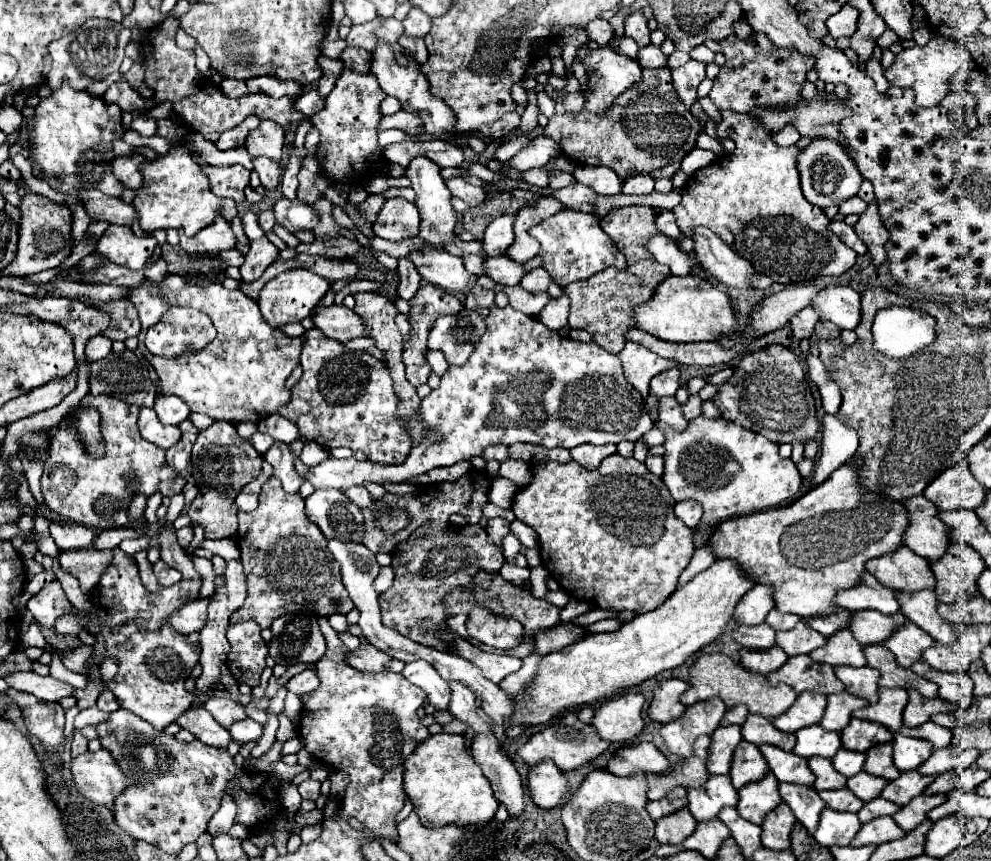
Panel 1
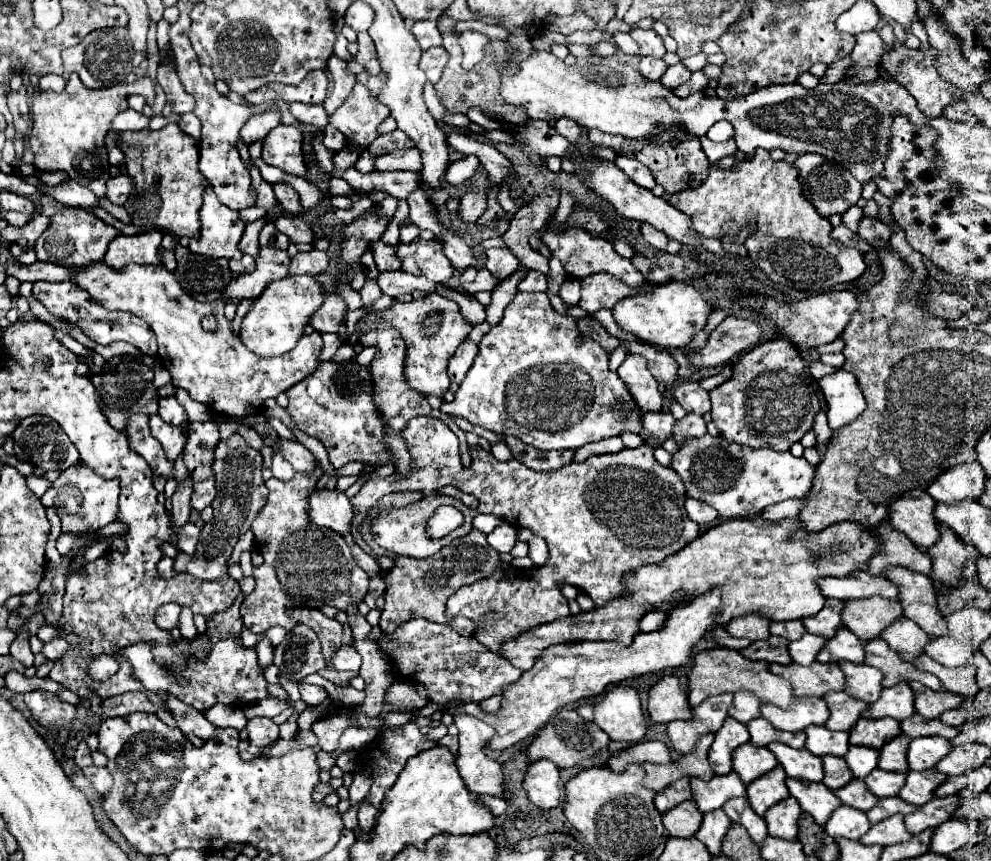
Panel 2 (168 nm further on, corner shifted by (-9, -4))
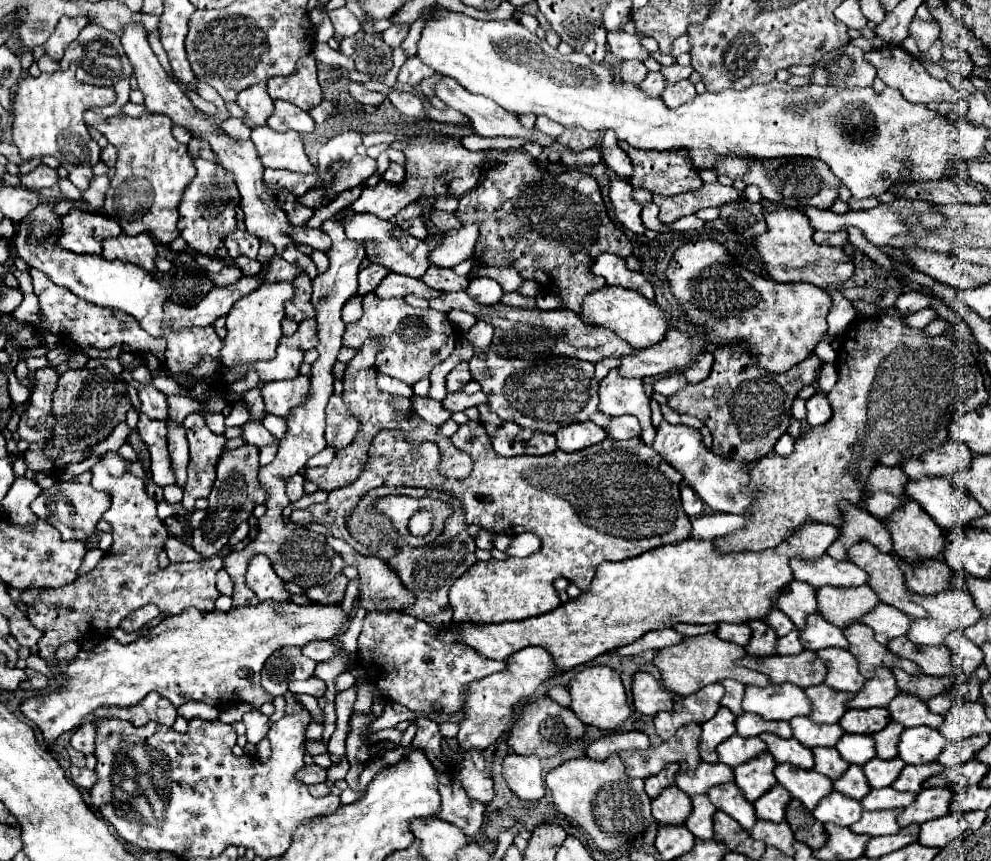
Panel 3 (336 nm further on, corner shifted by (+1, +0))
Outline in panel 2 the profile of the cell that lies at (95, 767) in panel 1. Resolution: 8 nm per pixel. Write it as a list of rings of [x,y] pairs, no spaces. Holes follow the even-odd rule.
[[[87,766],[87,768],[83,768],[83,774],[91,780],[91,784],[95,786],[95,790],[97,790],[99,794],[105,794],[105,792],[111,788],[111,784],[113,784],[113,778],[111,778],[111,774],[107,772],[107,768]]]

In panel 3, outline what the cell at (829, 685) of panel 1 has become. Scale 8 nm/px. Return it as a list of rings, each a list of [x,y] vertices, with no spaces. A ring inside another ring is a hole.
[[[803,650],[797,656],[779,656],[779,654],[765,658],[745,656],[739,660],[739,664],[767,674],[773,684],[791,682],[799,688],[817,686],[825,680],[827,674],[825,662],[821,662],[821,658],[817,658],[817,654],[809,650]]]

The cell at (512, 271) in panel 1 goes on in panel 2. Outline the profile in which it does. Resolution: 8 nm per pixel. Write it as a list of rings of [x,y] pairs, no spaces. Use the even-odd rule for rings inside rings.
[[[481,268],[479,272],[477,272],[477,278],[473,280],[473,282],[459,282],[461,284],[461,288],[465,290],[465,292],[469,292],[469,294],[477,294],[477,292],[481,292],[481,290],[495,290],[495,282],[493,282],[493,274],[489,274],[485,268]]]

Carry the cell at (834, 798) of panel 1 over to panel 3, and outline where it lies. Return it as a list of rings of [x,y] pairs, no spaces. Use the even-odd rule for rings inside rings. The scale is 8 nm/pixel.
[[[849,766],[847,772],[833,782],[833,788],[837,792],[841,792],[843,796],[853,798],[853,800],[861,800],[871,790],[861,766]]]

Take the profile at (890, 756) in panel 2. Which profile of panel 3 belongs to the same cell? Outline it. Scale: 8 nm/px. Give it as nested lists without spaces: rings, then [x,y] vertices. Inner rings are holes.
[[[889,722],[889,726],[885,726],[881,732],[873,734],[877,758],[881,758],[881,760],[897,758],[897,744],[899,744],[901,732],[903,732],[903,726],[897,726],[897,722]]]

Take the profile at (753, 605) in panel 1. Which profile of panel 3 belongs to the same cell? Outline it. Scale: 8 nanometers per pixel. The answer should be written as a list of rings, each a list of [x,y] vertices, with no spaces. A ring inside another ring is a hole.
[[[723,622],[723,624],[719,624],[715,634],[721,640],[745,646],[749,642],[749,638],[751,638],[751,628],[747,624],[727,624],[727,622]]]

